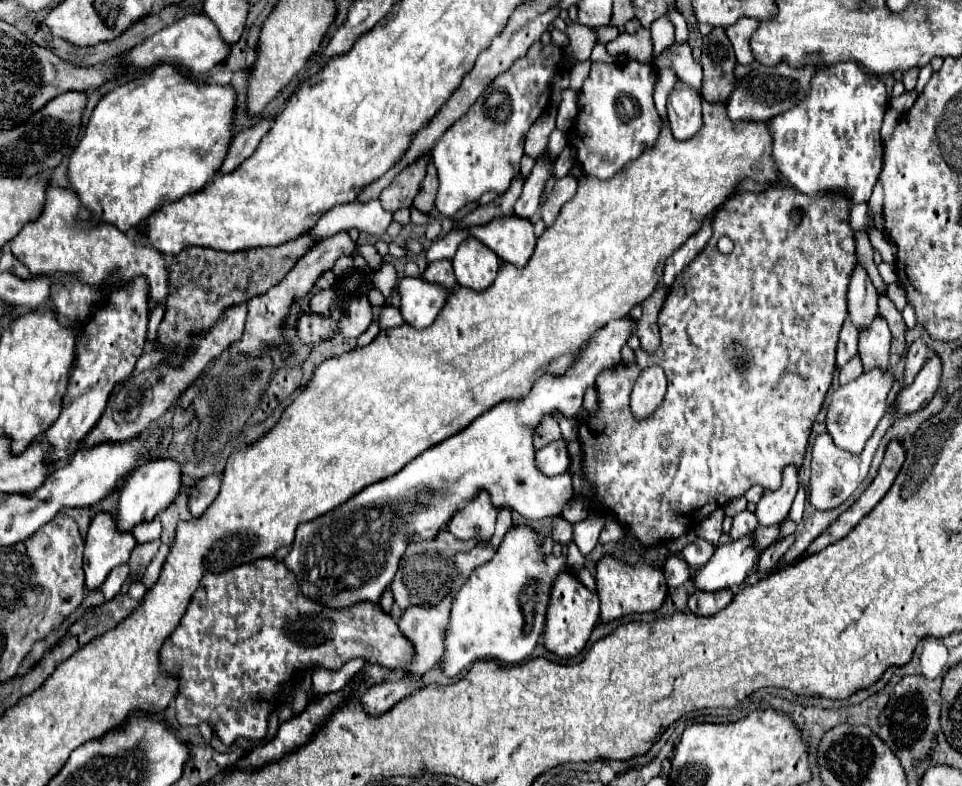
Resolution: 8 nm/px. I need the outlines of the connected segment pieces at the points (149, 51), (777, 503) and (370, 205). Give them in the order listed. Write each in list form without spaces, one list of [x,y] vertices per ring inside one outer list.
[[[190,14],[174,22],[172,26],[166,26],[164,30],[152,34],[140,46],[132,48],[126,56],[122,56],[120,62],[128,64],[128,68],[132,70],[152,68],[162,62],[178,62],[186,66],[192,74],[206,74],[210,68],[220,64],[228,54],[230,54],[230,44],[224,42],[216,24],[206,14]]]
[[[792,466],[788,470],[784,470],[784,482],[782,482],[782,488],[780,490],[766,490],[762,500],[756,504],[756,518],[758,518],[758,524],[762,526],[772,526],[772,524],[780,524],[790,506],[792,506],[792,500],[798,492],[798,472],[792,470]]]
[[[380,200],[370,202],[352,202],[336,206],[336,210],[330,210],[320,217],[322,222],[314,226],[312,232],[308,232],[316,240],[324,240],[336,232],[358,228],[366,230],[370,234],[384,234],[388,224],[392,222],[392,214],[384,212],[380,206]]]

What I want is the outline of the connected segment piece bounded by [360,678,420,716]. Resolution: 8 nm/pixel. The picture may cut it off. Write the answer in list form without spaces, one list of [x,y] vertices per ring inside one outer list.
[[[404,678],[404,682],[388,680],[382,684],[374,684],[360,696],[364,714],[380,716],[380,714],[388,712],[396,702],[400,702],[404,696],[412,694],[418,686],[420,686],[420,682],[416,678]]]

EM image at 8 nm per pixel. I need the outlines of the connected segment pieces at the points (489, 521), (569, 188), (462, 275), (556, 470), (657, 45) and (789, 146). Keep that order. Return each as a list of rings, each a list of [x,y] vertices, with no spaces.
[[[482,490],[470,504],[466,504],[464,510],[460,510],[452,518],[452,522],[448,524],[448,530],[458,540],[478,540],[482,544],[482,542],[488,542],[494,534],[496,514],[498,514],[498,508],[492,506],[490,498]]]
[[[570,174],[564,176],[564,178],[560,178],[560,180],[554,184],[552,192],[548,194],[546,202],[542,204],[542,220],[546,222],[546,226],[552,226],[552,224],[554,224],[560,208],[576,194],[576,188],[578,188],[578,182],[576,182],[576,178],[570,176]]]
[[[466,238],[458,246],[452,264],[458,284],[472,290],[488,288],[500,270],[500,258],[476,238]]]
[[[556,440],[550,442],[548,446],[536,450],[534,454],[536,466],[544,476],[558,476],[564,474],[568,470],[568,452],[566,452],[566,442],[564,440]]]
[[[666,16],[658,18],[650,30],[652,30],[652,40],[654,40],[654,56],[658,56],[666,46],[674,44],[674,26]]]
[[[838,62],[814,74],[814,78],[810,80],[810,90],[800,100],[800,104],[770,120],[774,158],[782,172],[782,178],[786,178],[790,186],[800,188],[806,194],[828,194],[834,190],[846,192],[852,204],[868,202],[872,188],[878,180],[878,174],[882,170],[884,148],[880,140],[880,124],[886,108],[888,94],[884,84],[872,74],[862,72],[856,62]]]

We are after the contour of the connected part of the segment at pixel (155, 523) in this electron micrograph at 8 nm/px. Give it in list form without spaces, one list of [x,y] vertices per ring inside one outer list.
[[[154,518],[152,522],[136,524],[136,526],[132,528],[132,534],[134,534],[134,538],[136,538],[138,544],[158,540],[158,538],[160,538],[160,532],[162,532],[162,526],[160,526],[160,520],[158,520],[158,518]]]

